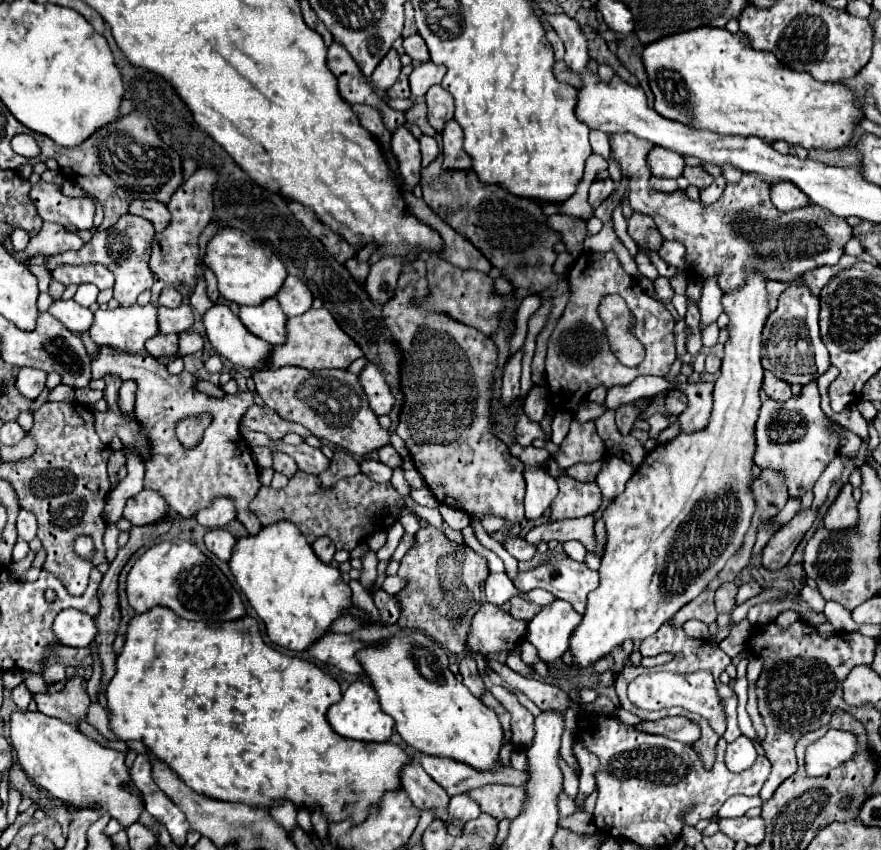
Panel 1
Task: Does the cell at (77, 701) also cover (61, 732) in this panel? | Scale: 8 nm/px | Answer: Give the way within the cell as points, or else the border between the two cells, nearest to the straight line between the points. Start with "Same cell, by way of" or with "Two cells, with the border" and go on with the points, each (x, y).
Two cells, with the border (38, 711), (41, 711), (44, 715), (54, 716), (56, 719), (73, 723), (85, 732), (87, 736), (96, 738), (101, 742)

